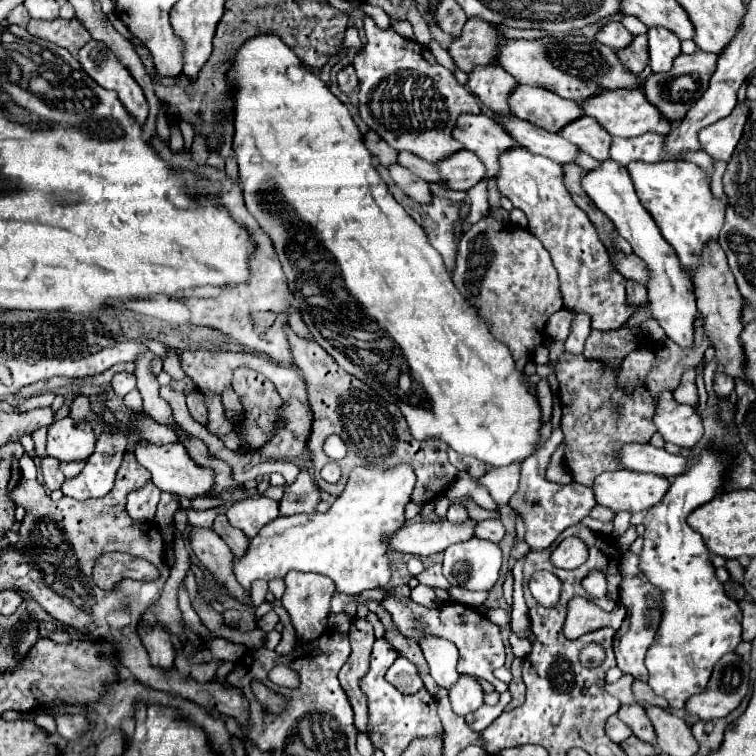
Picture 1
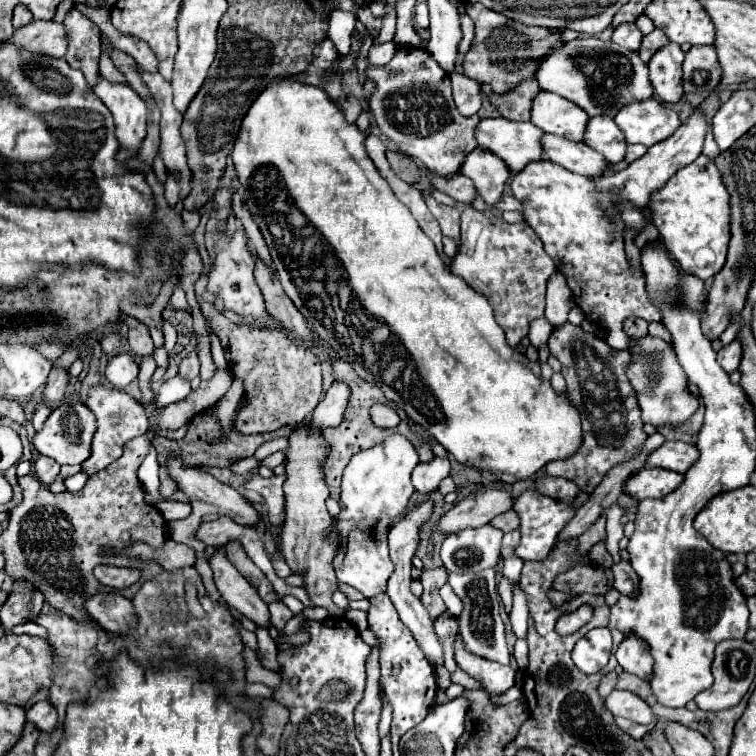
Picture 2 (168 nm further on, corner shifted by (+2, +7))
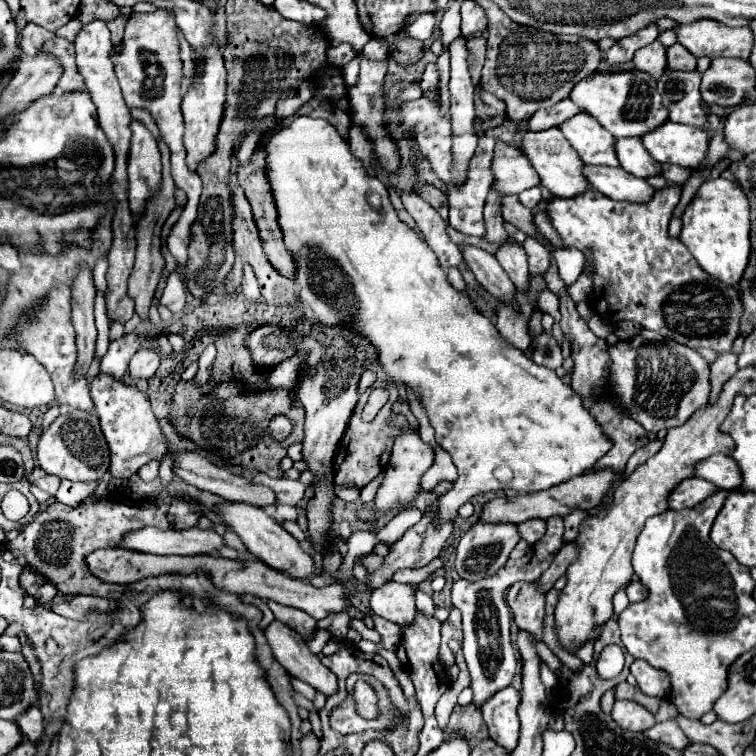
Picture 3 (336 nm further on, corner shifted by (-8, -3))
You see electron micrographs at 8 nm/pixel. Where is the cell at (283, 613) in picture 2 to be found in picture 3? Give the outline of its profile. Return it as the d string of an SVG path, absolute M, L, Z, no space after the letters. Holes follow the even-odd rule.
M315 628L315 630L311 632L311 636L307 638L307 646L309 646L309 650L311 650L311 652L321 654L321 650L323 650L323 646L325 646L325 642L327 642L327 640L329 640L327 632L325 632L325 630L321 630L321 628Z

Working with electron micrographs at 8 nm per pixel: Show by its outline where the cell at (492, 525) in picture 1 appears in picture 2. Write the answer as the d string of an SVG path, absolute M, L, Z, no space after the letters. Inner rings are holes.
M509 510L497 518L493 518L491 522L495 528L503 530L503 532L509 532L509 530L519 530L519 518L517 518L517 512L515 510Z

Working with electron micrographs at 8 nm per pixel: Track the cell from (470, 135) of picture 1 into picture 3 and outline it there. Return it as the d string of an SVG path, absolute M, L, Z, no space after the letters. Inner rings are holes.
M549 128L541 132L525 132L521 138L521 152L527 156L531 166L537 170L541 178L541 186L545 186L555 196L577 196L579 192L585 192L589 188L585 176L581 174L583 162L579 160L577 152L567 144L565 136L559 132L559 128Z

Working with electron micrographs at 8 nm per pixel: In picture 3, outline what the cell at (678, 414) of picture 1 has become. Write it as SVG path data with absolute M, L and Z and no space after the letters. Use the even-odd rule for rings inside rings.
M643 330L631 340L611 346L611 384L619 392L623 406L647 432L675 428L685 424L697 410L707 406L709 398L709 362L695 350L667 340L659 332Z

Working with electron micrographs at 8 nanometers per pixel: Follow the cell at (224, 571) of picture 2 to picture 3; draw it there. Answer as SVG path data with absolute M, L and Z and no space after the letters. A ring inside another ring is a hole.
M273 620L265 628L265 638L277 658L277 662L289 670L289 674L305 680L313 688L325 692L325 696L337 690L335 674L325 668L319 656L311 654L307 644L301 640L299 632L291 630L287 624Z

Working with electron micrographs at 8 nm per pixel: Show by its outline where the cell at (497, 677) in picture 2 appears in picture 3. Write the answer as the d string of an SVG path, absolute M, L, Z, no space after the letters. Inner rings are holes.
M507 686L495 692L481 708L491 738L509 752L511 748L515 748L519 738L519 716L517 716L519 702L521 702L519 690Z

